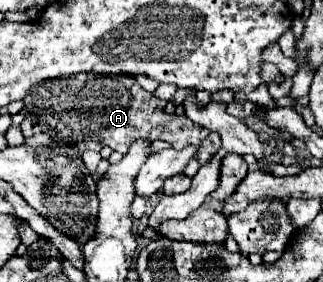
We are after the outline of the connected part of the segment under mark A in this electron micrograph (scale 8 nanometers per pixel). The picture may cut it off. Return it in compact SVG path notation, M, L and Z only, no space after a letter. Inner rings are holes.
M77 74L69 78L45 80L43 84L33 86L23 102L25 112L33 118L35 132L51 134L53 140L63 142L63 146L73 144L79 154L85 150L101 152L105 146L125 154L135 140L165 140L173 148L183 148L185 144L201 144L207 138L207 128L193 124L185 114L167 114L167 100L161 100L137 86L137 80L129 74Z

